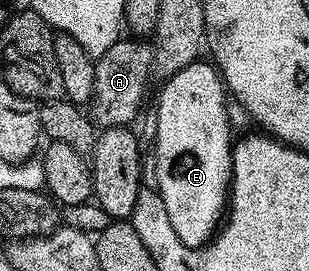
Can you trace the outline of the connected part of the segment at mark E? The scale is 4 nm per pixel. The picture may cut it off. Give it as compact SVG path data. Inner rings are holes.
M198 60L174 69L172 71L174 74L166 80L165 87L161 90L161 107L157 110L157 183L155 183L155 189L160 194L161 204L171 220L171 228L184 246L206 245L214 229L213 224L217 220L220 221L226 209L227 183L231 178L231 162L228 158L229 139L227 140L229 122L225 119L224 106L225 98L227 102L227 91L220 73L208 61L206 62Z

